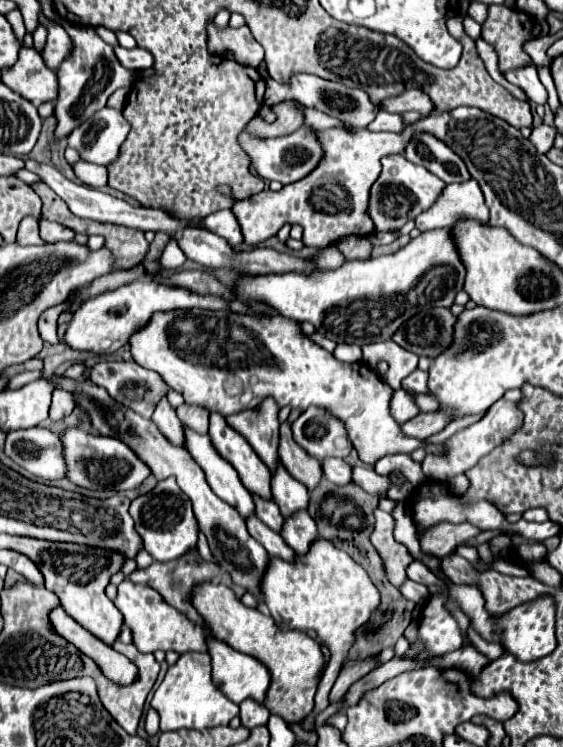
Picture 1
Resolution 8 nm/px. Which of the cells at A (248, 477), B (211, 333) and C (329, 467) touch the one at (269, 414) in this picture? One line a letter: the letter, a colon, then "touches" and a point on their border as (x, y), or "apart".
A: touches (248, 444)
B: touches (255, 406)
C: apart

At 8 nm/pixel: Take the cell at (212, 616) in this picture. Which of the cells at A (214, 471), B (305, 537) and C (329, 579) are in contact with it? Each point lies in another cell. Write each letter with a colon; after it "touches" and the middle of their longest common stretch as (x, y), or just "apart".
A: apart
B: apart
C: touches (282, 628)

